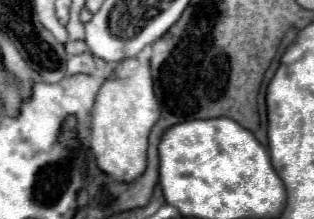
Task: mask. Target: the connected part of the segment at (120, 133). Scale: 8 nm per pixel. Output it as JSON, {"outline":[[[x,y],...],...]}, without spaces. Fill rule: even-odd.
{"outline":[[[136,58],[120,60],[112,76],[102,84],[90,110],[90,152],[96,158],[98,168],[110,178],[122,182],[136,180],[146,170],[148,136],[158,122],[158,102],[152,90],[152,74],[148,62]]]}

